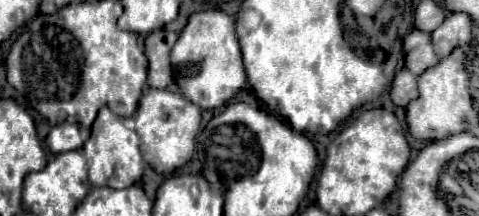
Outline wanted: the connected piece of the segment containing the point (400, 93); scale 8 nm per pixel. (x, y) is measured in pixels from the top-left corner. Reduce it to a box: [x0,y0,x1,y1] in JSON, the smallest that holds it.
[390,67,418,107]

